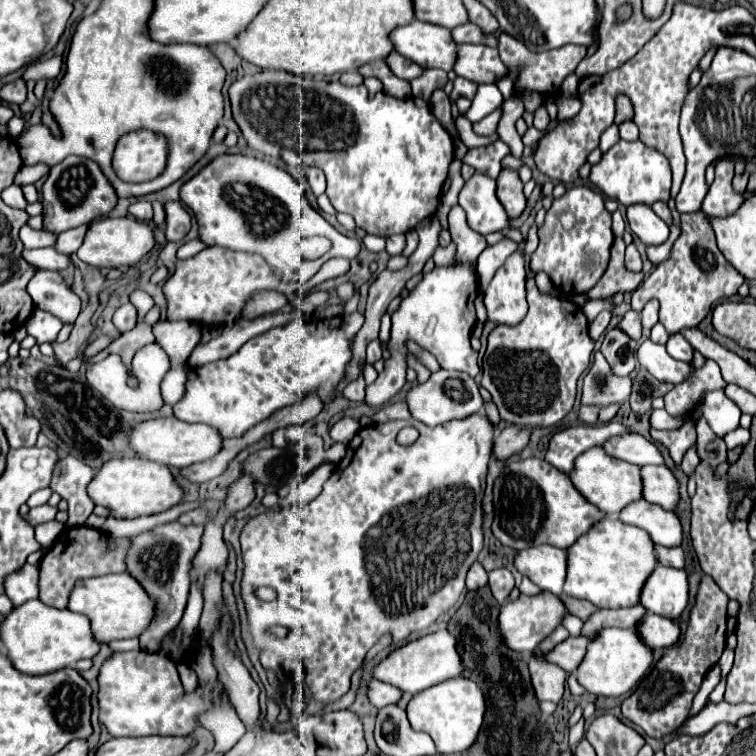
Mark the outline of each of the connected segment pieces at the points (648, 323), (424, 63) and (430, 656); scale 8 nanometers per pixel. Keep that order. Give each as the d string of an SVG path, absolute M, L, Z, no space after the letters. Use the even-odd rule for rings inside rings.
M652 299L642 309L642 333L648 335L656 321L658 321L658 303L656 303L656 299Z
M410 21L408 25L392 29L388 37L390 37L390 43L392 43L394 51L400 53L402 57L414 61L416 65L420 65L424 69L436 67L436 69L452 71L452 59L456 59L456 43L452 43L452 35L446 27L432 25L432 23L422 23L422 21Z
M436 631L430 635L424 635L420 639L414 639L398 649L394 649L388 657L384 657L372 671L372 677L376 677L382 683L390 683L398 687L404 693L420 693L426 687L432 687L448 677L462 675L464 667L460 665L458 651L456 651L456 639L448 635L448 631Z

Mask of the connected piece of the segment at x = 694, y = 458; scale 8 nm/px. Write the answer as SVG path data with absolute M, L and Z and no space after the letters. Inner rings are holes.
M692 447L692 449L688 449L688 451L686 451L686 455L684 455L684 461L682 461L680 469L684 471L684 475L688 475L688 477L690 477L698 463L700 463L700 459L698 459L698 455L696 455L696 449Z

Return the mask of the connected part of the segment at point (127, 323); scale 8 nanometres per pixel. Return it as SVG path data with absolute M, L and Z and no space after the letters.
M124 303L122 307L116 309L116 313L112 317L112 323L118 329L118 333L130 331L134 327L134 323L136 323L136 307L132 303Z

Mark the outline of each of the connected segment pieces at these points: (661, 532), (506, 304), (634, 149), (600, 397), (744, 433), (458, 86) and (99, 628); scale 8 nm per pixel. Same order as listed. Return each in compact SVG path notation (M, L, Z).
M646 499L628 503L624 511L620 511L618 519L628 525L638 525L658 545L676 547L682 543L682 525L678 517L672 511L662 509L660 505L648 503Z
M514 251L506 263L496 271L484 293L488 319L496 325L516 325L526 315L526 267L520 251Z
M618 141L608 153L602 155L602 159L592 165L590 177L588 177L606 197L616 199L622 205L632 205L632 203L644 203L650 205L654 201L668 201L670 199L670 183L672 183L672 173L668 159L652 149L646 147L642 141Z
M600 351L594 353L592 367L584 377L584 393L582 405L610 405L610 403L624 403L628 401L632 391L630 377L616 377L612 375L604 355Z
M738 427L736 431L728 433L728 435L724 437L724 441L726 441L728 449L734 449L734 447L746 447L746 445L748 445L748 441L750 441L750 431L748 431L748 429Z
M456 77L456 79L454 79L454 89L452 89L452 93L450 93L450 101L456 103L458 97L474 99L476 89L478 89L476 83L468 83L468 79L460 79L460 77Z
M128 573L78 579L70 593L68 609L74 613L82 613L90 619L90 627L96 643L104 643L104 641L110 643L114 639L138 637L140 631L148 627L154 615L152 597Z

